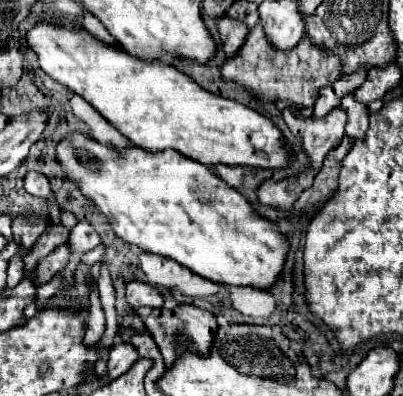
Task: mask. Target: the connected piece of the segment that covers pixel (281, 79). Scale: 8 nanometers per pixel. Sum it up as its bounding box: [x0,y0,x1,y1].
[221,22,341,108]

